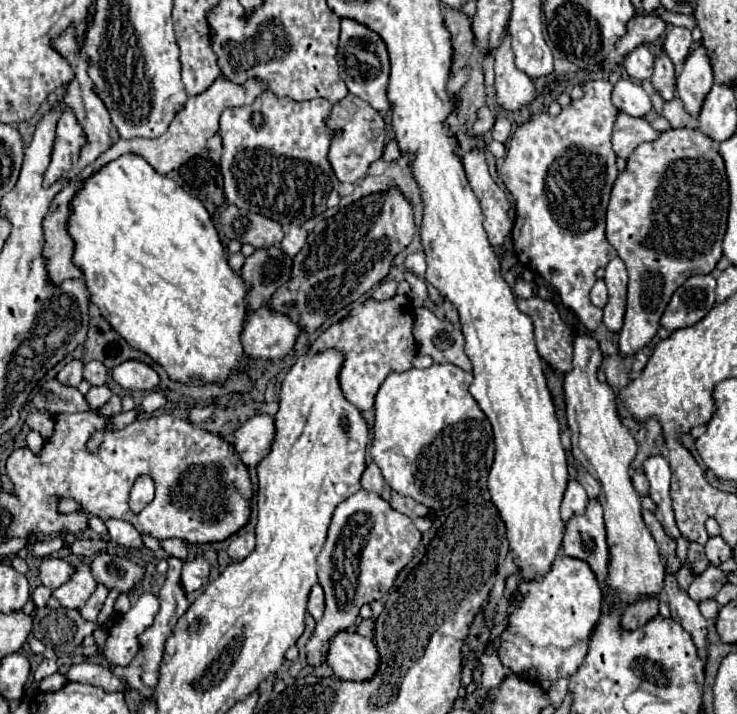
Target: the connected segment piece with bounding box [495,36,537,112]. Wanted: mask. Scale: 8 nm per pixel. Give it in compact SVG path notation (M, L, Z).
M505 36L501 46L495 50L495 90L497 104L507 112L519 112L537 96L533 80L521 70L517 70L513 62L509 36Z

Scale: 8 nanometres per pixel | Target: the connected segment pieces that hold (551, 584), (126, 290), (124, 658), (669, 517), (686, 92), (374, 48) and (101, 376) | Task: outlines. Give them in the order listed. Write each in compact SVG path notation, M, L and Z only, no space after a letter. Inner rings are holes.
M557 554L542 580L522 580L509 605L507 625L501 634L499 658L515 672L537 672L539 684L559 676L573 676L581 666L591 634L603 614L603 586L587 562Z
M125 154L125 156L109 162L95 176L91 176L89 180L83 182L83 188L75 194L75 198L71 202L69 234L75 240L73 262L83 270L83 278L87 282L87 288L89 288L89 294L91 294L91 302L101 310L103 318L111 324L111 328L117 334L127 338L127 342L131 342L131 346L135 346L135 350L151 356L169 374L171 380L175 380L179 384L191 384L193 380L203 382L203 384L225 384L227 378L233 372L245 370L247 364L245 364L245 354L243 354L243 344L241 344L241 332L243 332L245 316L247 316L245 300L247 300L247 294L249 294L249 286L227 264L225 250L223 250L223 244L219 240L219 234L217 234L217 230L213 226L213 220L211 220L207 208L201 204L199 198L195 198L189 192L185 192L171 178L157 174L141 156Z
M143 594L143 596L137 600L137 604L135 604L127 614L121 614L119 624L109 628L109 638L107 638L105 646L103 646L103 654L107 656L107 660L109 660L111 664L115 664L115 666L127 666L127 664L133 660L133 656L135 656L137 650L139 650L137 636L139 636L143 630L147 630L147 626L153 624L157 612L159 612L159 598L153 596L153 594Z
M655 454L655 456L649 456L645 462L643 462L643 470L647 474L647 480L651 484L651 490L649 490L649 496L657 502L657 520L663 524L665 532L671 536L671 538L679 538L679 530L675 526L675 520L673 520L673 510L671 510L671 498L669 498L669 480L671 480L671 468L669 468L669 462L663 454Z
M699 44L691 56L685 60L683 72L677 78L677 92L683 100L687 112L697 118L705 96L713 86L713 70L711 70L711 56L709 50Z
M343 18L341 20L341 40L339 40L337 62L339 62L341 80L345 82L345 86L351 94L355 94L357 98L371 104L377 112L387 112L391 108L391 104L387 100L387 80L389 80L387 48L375 32L371 32L367 26L363 26L355 20Z
M93 360L89 364L85 364L85 370L83 370L83 378L91 384L91 386L103 386L105 384L105 378L107 378L107 370L101 362Z

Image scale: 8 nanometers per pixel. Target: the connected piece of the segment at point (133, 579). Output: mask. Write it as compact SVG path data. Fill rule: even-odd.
M99 552L99 554L93 558L93 562L91 562L91 572L93 572L93 576L95 576L97 582L105 584L109 590L111 590L111 588L117 588L119 592L129 592L135 584L139 584L139 582L143 580L143 570L141 570L137 564L133 564L133 562L127 560L127 558L113 556L113 554L109 554L109 552Z

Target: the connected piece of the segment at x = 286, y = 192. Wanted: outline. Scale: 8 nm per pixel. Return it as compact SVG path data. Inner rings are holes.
M263 92L255 98L253 104L241 108L229 108L221 114L221 138L223 138L223 156L221 156L221 174L225 198L229 204L235 204L243 210L263 214L279 224L301 224L327 208L339 204L339 180L333 174L327 150L331 132L325 128L323 120L329 116L331 102L323 98L293 102L289 98L277 98L273 92Z

